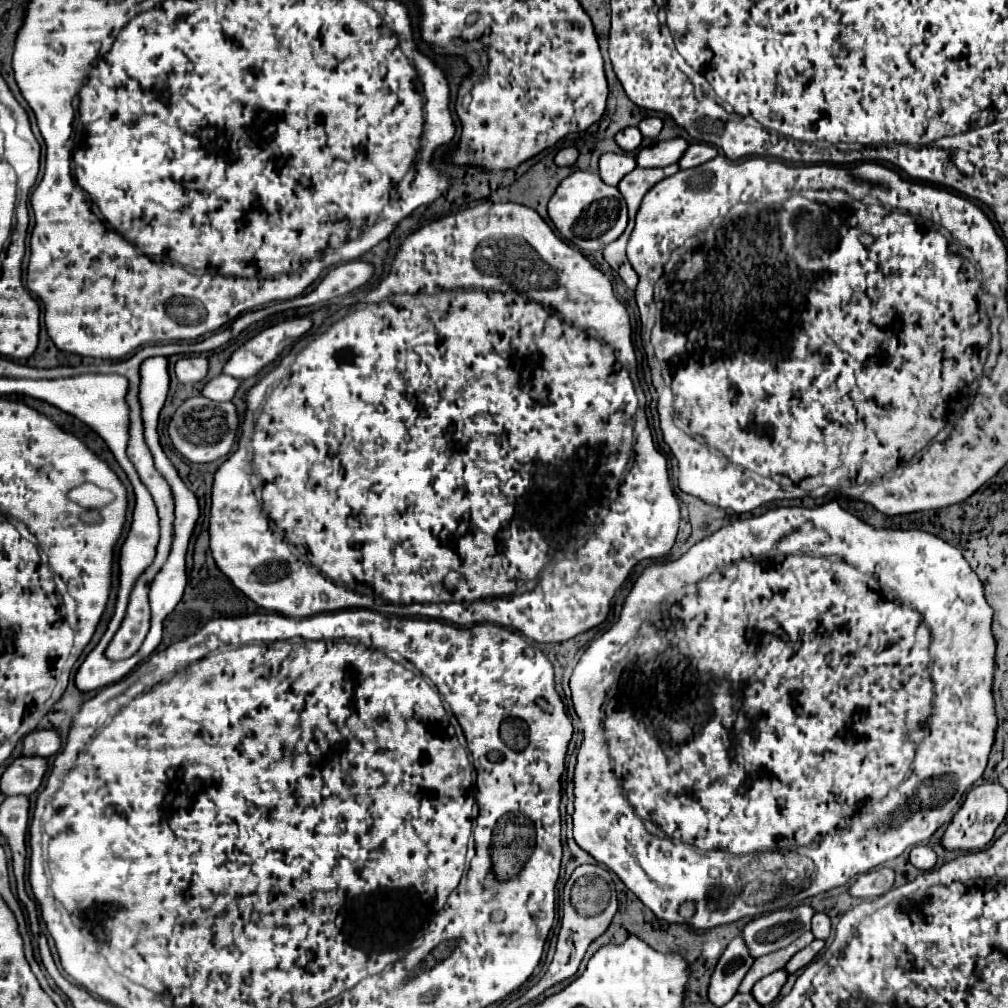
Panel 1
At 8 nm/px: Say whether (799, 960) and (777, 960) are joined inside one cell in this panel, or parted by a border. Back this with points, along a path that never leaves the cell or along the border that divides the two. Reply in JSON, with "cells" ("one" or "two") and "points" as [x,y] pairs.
{"cells":"two","points":[[785,968],[789,959],[795,953],[810,945],[814,939]]}

